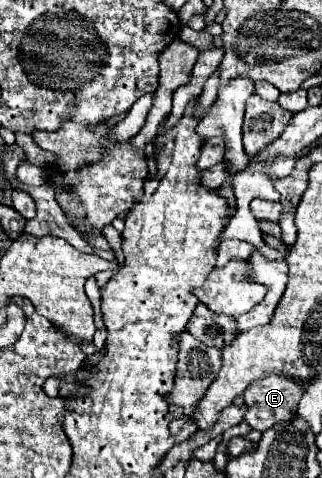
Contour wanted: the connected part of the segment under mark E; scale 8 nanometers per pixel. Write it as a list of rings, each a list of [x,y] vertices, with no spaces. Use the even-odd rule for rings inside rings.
[[[268,376],[255,380],[243,395],[249,407],[245,421],[257,431],[267,431],[279,421],[289,421],[293,419],[304,392],[299,383],[284,377]]]

